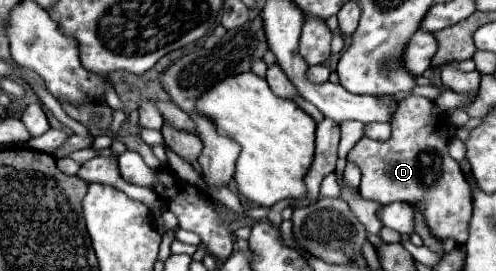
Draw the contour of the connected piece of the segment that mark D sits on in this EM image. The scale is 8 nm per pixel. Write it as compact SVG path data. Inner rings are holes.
M409 96L399 102L399 110L392 120L392 136L387 142L363 136L347 154L347 160L361 170L359 194L379 204L415 204L421 210L429 232L439 242L453 238L463 246L469 238L467 222L473 208L471 188L459 170L459 164L447 152L447 140L439 138L437 126L429 126L433 120L431 102L423 96Z

